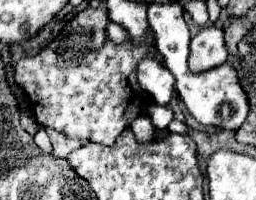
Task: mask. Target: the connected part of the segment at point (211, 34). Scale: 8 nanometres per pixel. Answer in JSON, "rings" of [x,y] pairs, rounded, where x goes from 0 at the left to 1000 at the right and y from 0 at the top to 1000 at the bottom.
{"rings":[[[852,130],[789,140],[742,200],[742,350],[797,360],[844,340],[883,310],[883,230],[875,230],[875,160]]]}

